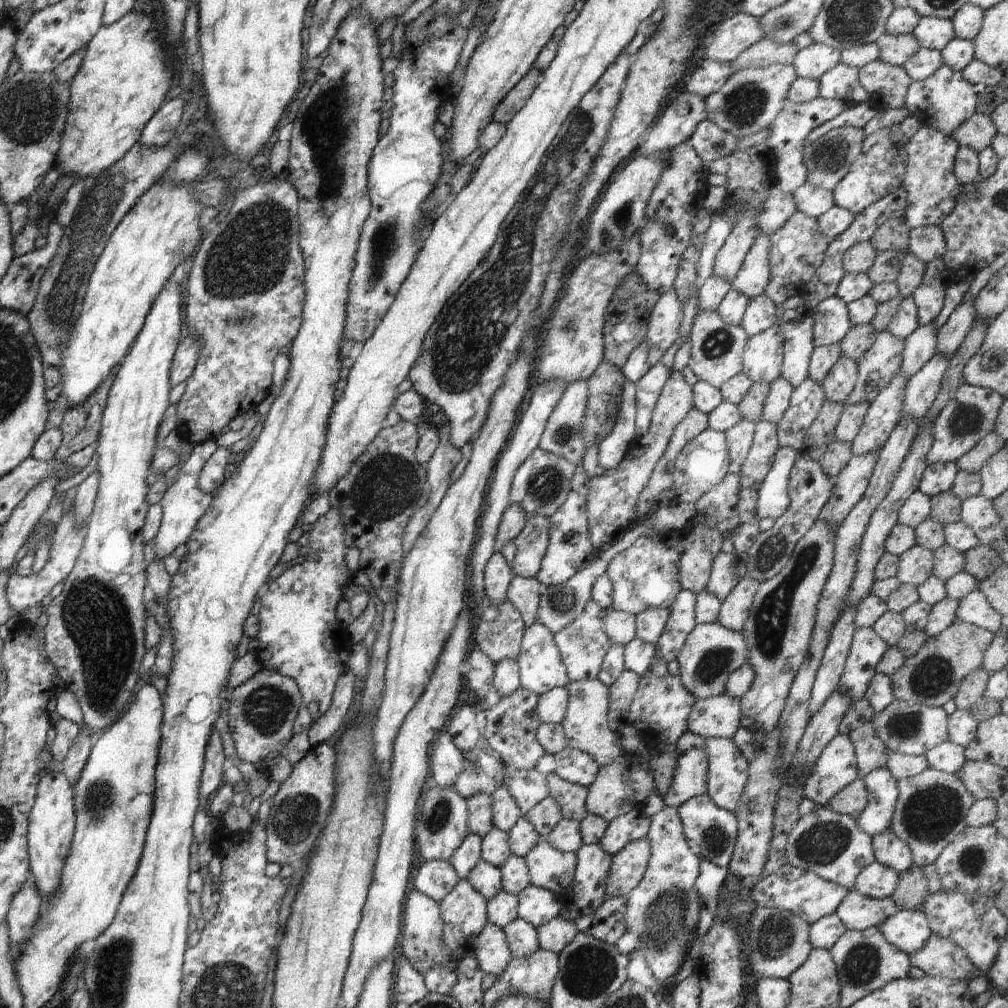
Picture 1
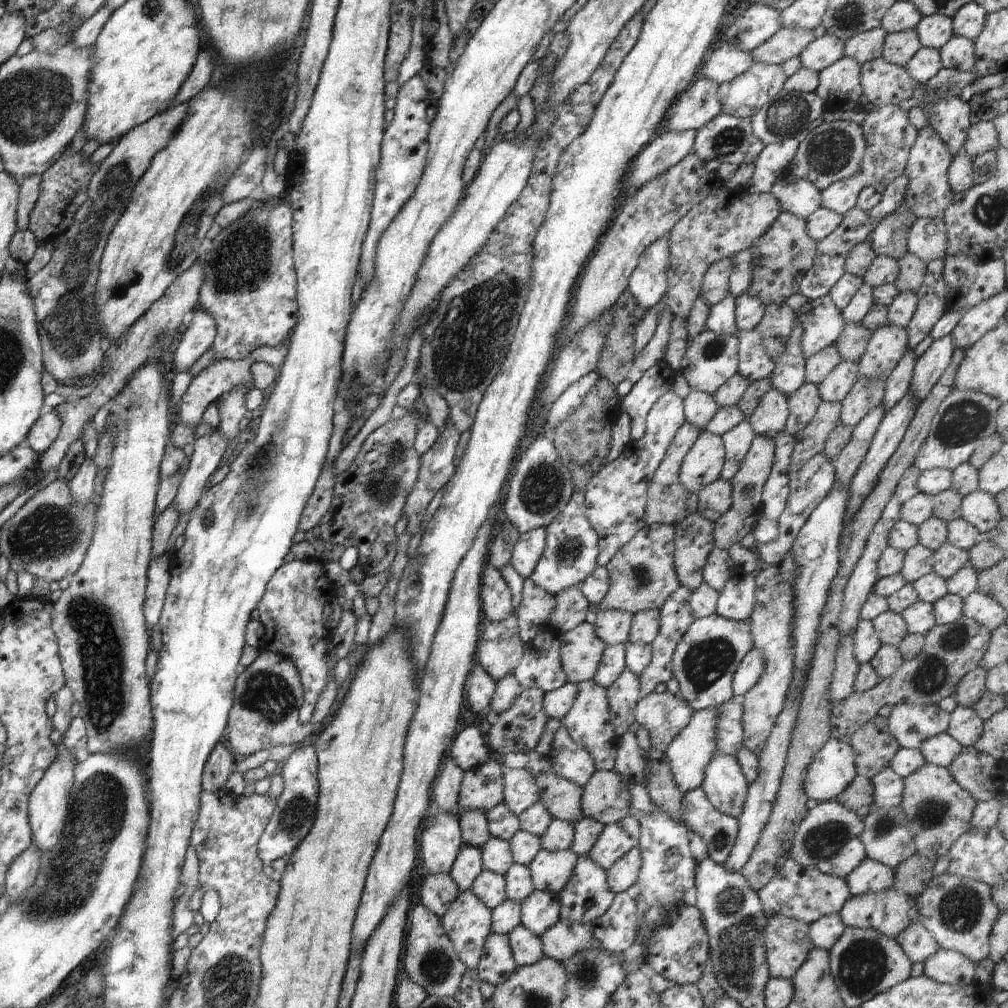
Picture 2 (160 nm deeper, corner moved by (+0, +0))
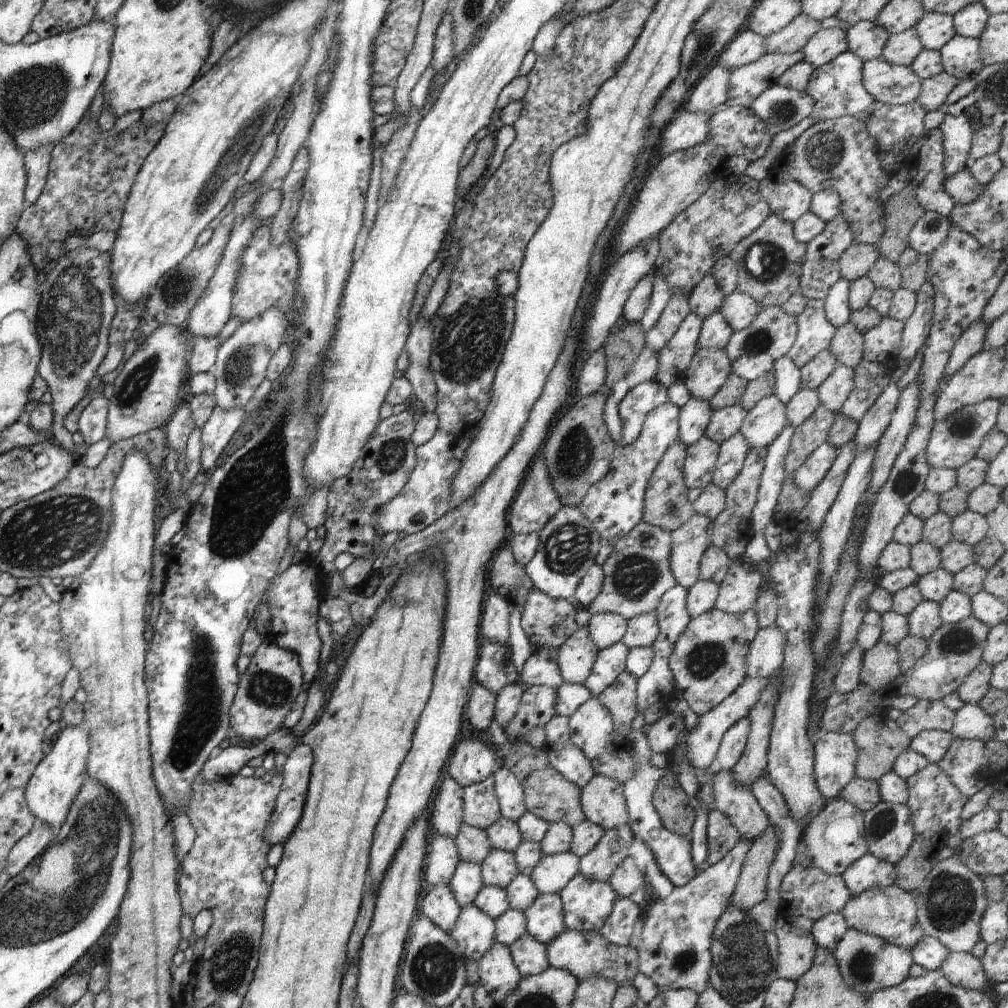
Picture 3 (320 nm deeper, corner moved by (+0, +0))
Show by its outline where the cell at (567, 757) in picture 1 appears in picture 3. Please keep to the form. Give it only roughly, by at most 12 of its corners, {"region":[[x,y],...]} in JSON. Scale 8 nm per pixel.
{"region":[[569,720],[544,726],[547,758],[572,784],[585,788],[595,773],[571,742]]}

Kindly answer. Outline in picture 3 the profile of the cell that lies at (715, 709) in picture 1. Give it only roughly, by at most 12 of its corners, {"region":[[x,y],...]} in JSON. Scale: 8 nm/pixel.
{"region":[[750,720],[724,734],[715,768],[731,771],[742,757]]}

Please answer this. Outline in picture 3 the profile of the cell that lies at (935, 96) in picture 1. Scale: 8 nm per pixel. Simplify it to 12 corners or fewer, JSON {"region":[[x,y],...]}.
{"region":[[946,114],[944,177],[966,167],[973,140],[970,120]]}

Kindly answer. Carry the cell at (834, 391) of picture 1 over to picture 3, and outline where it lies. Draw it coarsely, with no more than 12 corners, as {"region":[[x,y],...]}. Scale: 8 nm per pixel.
{"region":[[838,365],[817,389],[839,412],[854,389],[854,368]]}

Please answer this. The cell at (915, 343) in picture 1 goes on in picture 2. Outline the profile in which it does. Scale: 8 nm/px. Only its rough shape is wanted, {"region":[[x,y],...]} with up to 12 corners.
{"region":[[914,349],[900,359],[885,380],[881,404],[886,412],[909,392]]}

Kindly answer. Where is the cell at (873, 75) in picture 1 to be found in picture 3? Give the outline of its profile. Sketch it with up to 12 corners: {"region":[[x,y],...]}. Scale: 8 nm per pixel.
{"region":[[881,57],[863,64],[864,89],[888,105],[916,101],[922,80]]}

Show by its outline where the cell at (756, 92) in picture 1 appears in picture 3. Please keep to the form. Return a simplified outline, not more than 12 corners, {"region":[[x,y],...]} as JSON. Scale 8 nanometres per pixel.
{"region":[[803,53],[768,54],[733,70],[725,107],[751,108]]}

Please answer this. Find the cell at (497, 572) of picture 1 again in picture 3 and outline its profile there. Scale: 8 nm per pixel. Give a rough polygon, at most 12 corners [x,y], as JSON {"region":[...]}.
{"region":[[487,589],[481,639],[509,643],[512,606]]}

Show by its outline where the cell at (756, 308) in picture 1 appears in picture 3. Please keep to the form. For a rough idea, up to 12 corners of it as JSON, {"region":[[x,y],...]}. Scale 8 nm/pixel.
{"region":[[725,296],[722,312],[732,331],[752,324],[762,309],[750,296]]}

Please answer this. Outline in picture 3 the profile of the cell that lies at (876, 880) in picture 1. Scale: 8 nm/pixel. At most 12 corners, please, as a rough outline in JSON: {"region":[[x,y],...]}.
{"region":[[867,853],[841,878],[851,897],[895,885],[893,864]]}

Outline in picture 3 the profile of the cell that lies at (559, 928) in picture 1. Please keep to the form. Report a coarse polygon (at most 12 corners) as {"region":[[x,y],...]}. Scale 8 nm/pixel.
{"region":[[564,930],[546,945],[549,967],[577,980],[633,984],[638,952],[599,933]]}

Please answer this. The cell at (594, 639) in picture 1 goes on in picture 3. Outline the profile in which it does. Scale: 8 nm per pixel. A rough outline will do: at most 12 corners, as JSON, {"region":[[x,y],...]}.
{"region":[[580,626],[558,649],[564,683],[584,685],[598,652]]}

